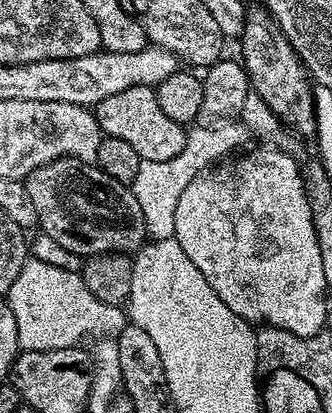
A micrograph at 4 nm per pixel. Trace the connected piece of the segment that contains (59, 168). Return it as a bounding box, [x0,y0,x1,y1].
[26,157,148,259]

